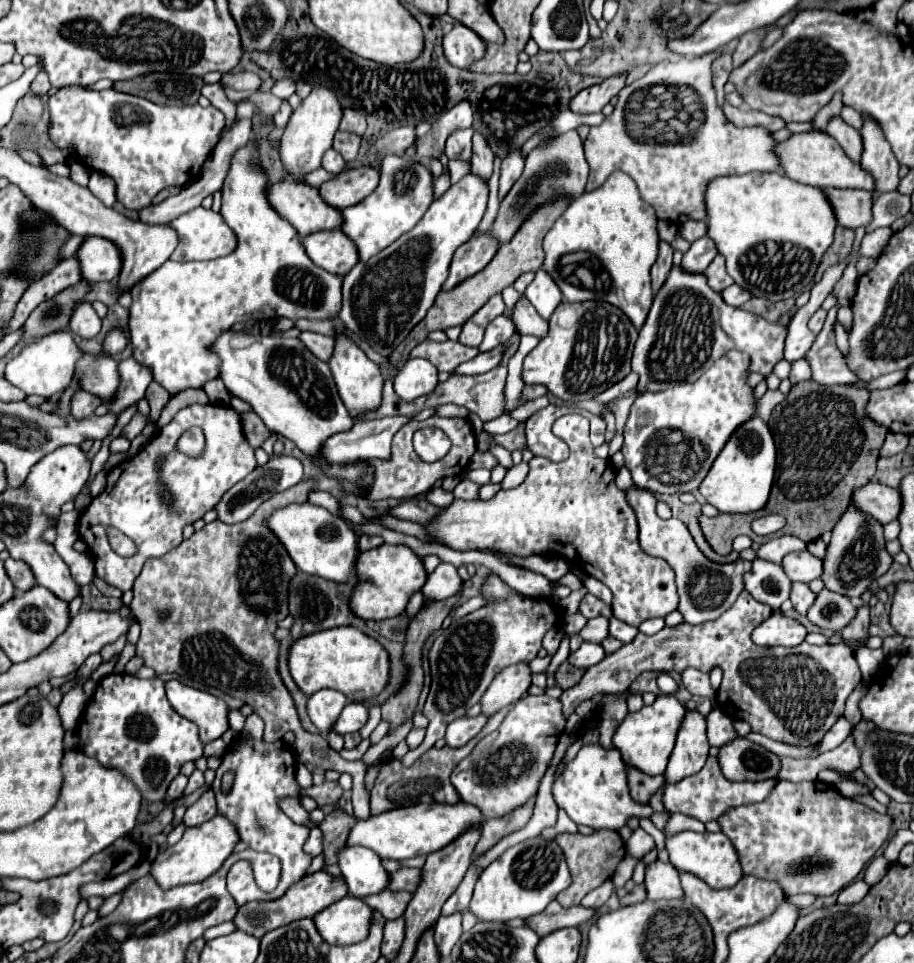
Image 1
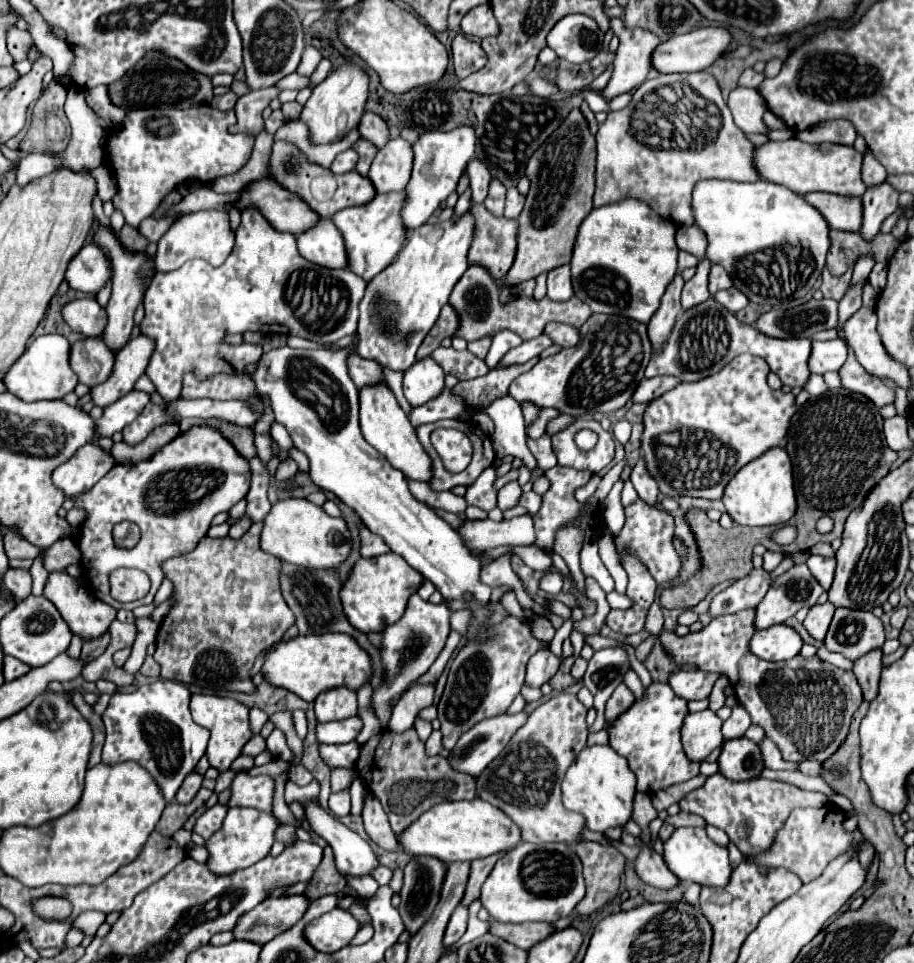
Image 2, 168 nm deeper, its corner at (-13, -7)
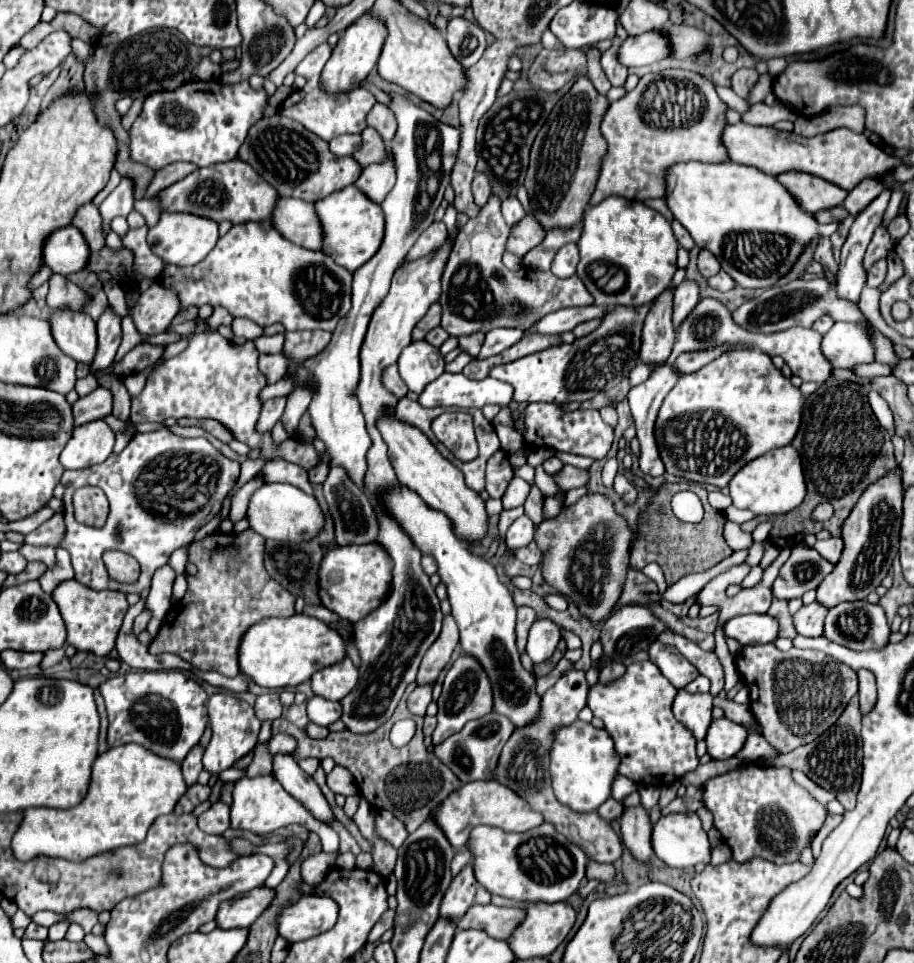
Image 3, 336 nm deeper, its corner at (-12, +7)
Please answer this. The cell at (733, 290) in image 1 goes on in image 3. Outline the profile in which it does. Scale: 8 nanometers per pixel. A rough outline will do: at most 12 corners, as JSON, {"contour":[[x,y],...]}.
{"contour":[[720,270],[708,284],[720,292],[736,288],[736,282]]}

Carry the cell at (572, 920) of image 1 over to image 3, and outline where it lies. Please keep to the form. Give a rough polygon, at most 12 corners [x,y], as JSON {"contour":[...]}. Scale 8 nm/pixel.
{"contour":[[470,906],[458,930],[478,928],[510,938],[526,918],[526,908]]}

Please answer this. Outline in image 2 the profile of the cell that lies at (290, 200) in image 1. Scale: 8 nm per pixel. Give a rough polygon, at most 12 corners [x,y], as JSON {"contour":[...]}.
{"contour":[[273,180],[251,182],[235,206],[275,230],[305,232],[317,214]]}

